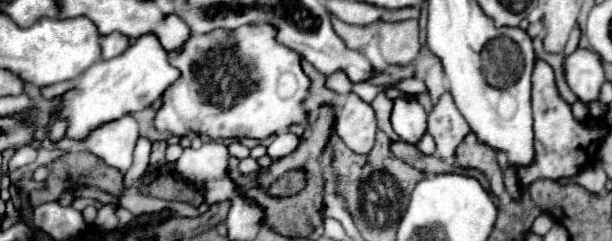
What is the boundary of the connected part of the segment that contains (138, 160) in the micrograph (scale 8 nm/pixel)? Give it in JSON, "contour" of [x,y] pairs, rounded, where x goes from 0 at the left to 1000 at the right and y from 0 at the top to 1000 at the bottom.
{"contour":[[[230,568],[230,577],[224,585],[217,635],[217,685],[214,685],[214,701],[204,718],[204,768],[224,759],[227,734],[237,718],[237,701],[243,693],[247,610],[250,610],[250,585],[240,577],[240,568]]]}

